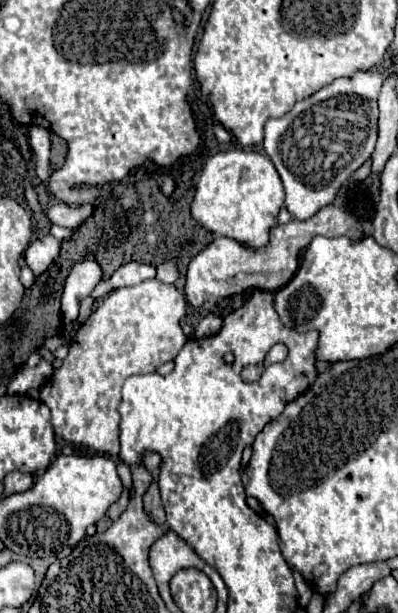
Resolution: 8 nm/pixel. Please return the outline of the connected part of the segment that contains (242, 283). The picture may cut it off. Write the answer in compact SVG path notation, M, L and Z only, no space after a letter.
M334 205L322 207L314 217L306 221L292 219L286 225L278 225L270 231L270 245L258 251L252 251L234 239L220 237L214 239L204 251L200 251L188 263L186 271L186 299L190 305L200 307L210 297L230 297L242 293L246 289L262 289L262 291L278 291L286 285L296 274L299 268L299 253L310 245L316 235L324 237L340 237L346 235L350 241L360 241L364 237L364 229L356 217L338 209Z

